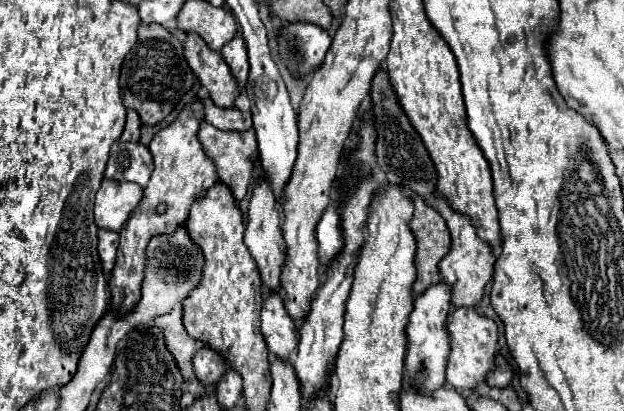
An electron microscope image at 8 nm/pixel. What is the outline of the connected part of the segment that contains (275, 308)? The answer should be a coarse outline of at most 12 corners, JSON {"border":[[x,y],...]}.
{"border":[[281,296],[263,298],[261,332],[269,352],[281,360],[297,348],[295,322]]}

